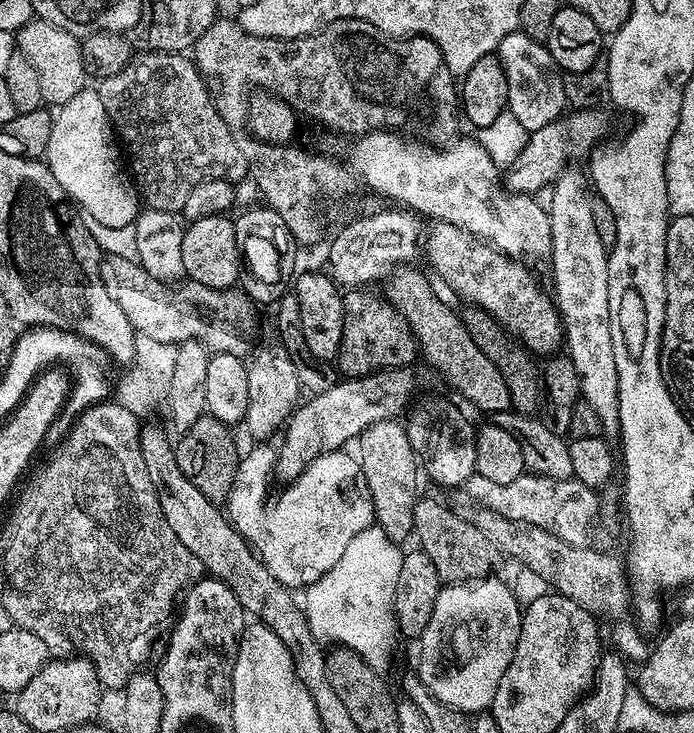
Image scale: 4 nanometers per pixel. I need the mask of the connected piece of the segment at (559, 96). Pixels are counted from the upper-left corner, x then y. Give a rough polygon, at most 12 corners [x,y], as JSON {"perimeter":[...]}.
{"perimeter":[[543,41],[499,44],[507,111],[531,134],[565,115],[564,76]]}

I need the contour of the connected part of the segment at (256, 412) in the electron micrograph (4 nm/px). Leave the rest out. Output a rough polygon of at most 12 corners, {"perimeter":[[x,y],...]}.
{"perimeter":[[283,344],[247,361],[253,441],[287,425],[302,385]]}

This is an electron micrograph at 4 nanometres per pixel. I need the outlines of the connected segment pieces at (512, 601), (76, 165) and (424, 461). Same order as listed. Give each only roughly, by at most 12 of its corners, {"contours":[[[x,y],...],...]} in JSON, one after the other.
{"contours":[[[496,574],[443,585],[418,637],[421,682],[491,709],[522,605]],[[95,87],[59,105],[47,166],[110,227],[142,208]],[[417,399],[410,446],[428,476],[459,489],[476,475],[474,424],[456,404]]]}

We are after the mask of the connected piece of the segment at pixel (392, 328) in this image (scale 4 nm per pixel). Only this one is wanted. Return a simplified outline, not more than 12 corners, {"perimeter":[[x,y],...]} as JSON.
{"perimeter":[[348,290],[335,363],[345,377],[417,359],[402,314]]}

